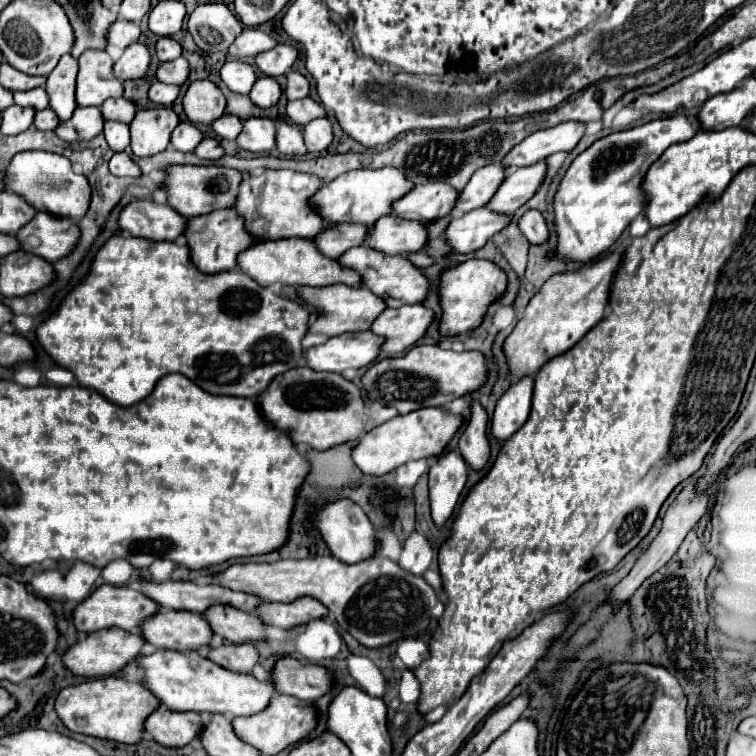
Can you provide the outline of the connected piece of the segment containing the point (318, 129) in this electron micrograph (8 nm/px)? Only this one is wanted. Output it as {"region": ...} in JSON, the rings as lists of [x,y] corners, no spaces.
{"region":[[[314,119],[304,125],[304,143],[308,151],[324,151],[332,141],[332,125],[328,119]]]}

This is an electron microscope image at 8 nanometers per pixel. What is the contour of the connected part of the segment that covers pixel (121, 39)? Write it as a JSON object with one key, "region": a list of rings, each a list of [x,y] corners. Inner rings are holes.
{"region":[[[116,19],[110,25],[110,31],[106,35],[108,45],[116,45],[120,49],[126,49],[130,43],[138,41],[138,37],[140,37],[138,23],[132,23],[132,21],[126,21],[126,19]]]}

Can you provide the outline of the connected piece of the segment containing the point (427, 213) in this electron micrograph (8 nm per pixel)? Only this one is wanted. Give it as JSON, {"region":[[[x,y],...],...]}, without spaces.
{"region":[[[446,183],[414,185],[414,191],[410,191],[410,195],[404,195],[398,199],[398,203],[394,203],[392,215],[428,223],[452,213],[456,197],[458,191]]]}

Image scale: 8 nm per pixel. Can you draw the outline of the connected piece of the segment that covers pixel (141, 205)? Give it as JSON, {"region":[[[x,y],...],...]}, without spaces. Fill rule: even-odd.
{"region":[[[132,201],[120,211],[118,225],[132,237],[176,241],[184,233],[186,219],[168,205],[158,205],[154,201]]]}

